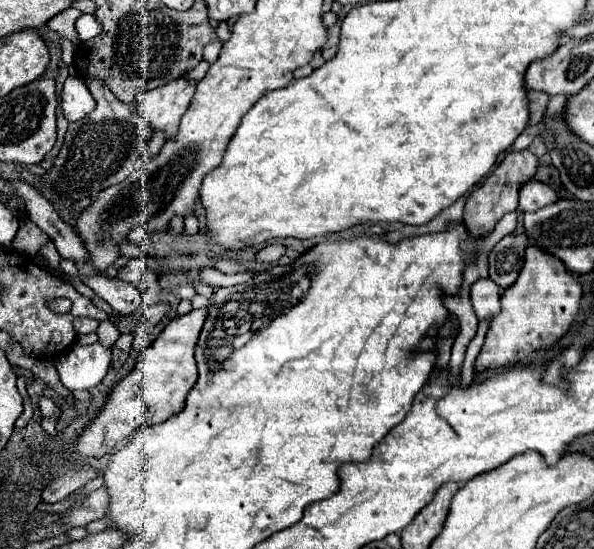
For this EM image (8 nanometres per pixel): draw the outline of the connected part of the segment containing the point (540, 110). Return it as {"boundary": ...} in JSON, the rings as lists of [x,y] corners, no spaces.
{"boundary":[[[533,90],[529,94],[529,114],[531,114],[529,124],[537,124],[543,118],[547,102],[549,102],[549,94],[545,94],[545,92],[535,92]]]}

